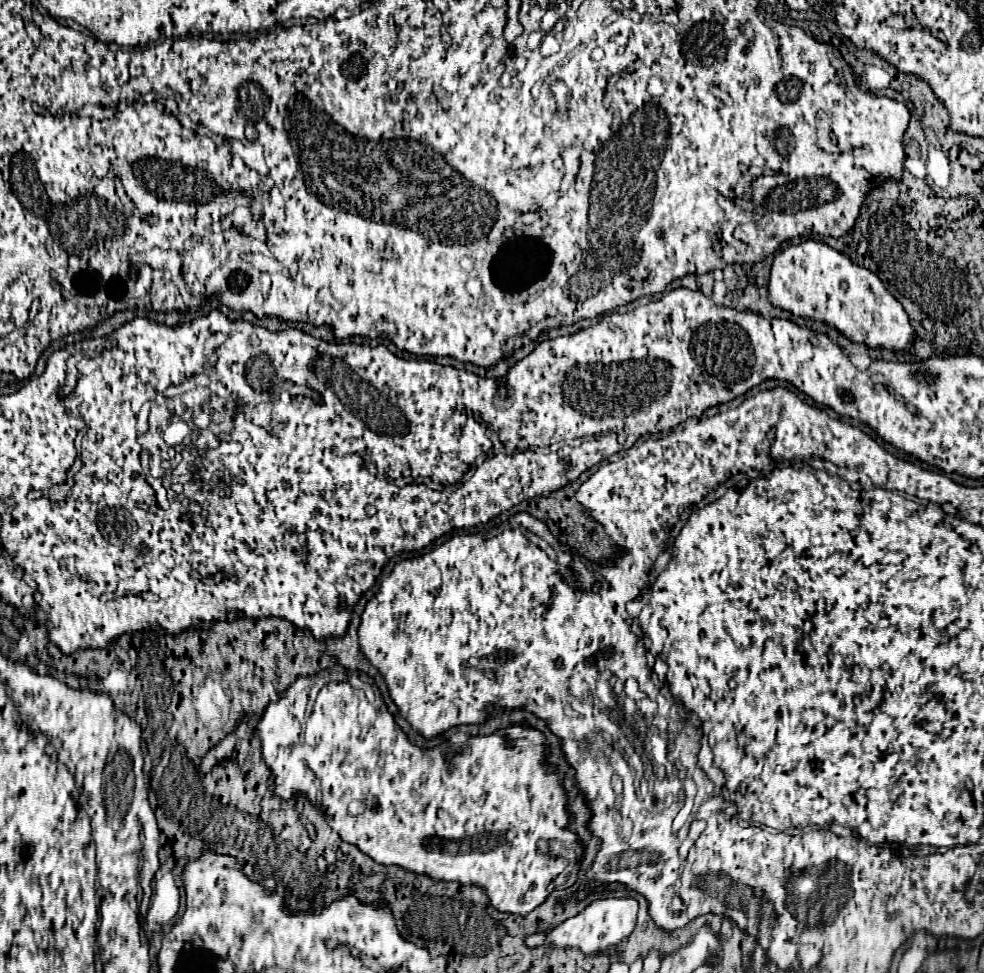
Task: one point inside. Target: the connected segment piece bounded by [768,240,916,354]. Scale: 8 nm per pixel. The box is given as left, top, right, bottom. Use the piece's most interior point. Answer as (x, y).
(811, 280)

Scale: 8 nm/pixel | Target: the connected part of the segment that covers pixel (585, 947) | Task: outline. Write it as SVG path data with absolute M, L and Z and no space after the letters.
M622 896L622 898L598 898L590 902L580 914L564 920L556 928L548 932L536 932L526 936L526 944L530 948L542 946L542 944L554 944L554 946L572 946L580 948L584 954L596 954L604 952L608 946L616 946L622 938L628 938L634 930L636 924L636 914L638 914L638 902L632 896Z

